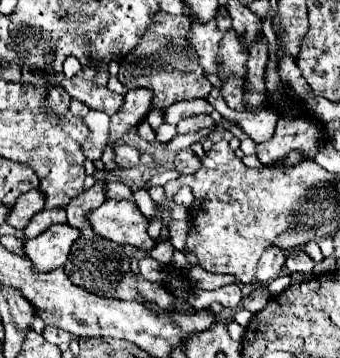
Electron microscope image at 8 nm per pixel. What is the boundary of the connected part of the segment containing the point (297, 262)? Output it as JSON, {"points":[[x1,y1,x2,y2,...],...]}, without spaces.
{"points":[[304,252,288,254,288,258,286,258,286,268,288,268,290,272,300,272,300,274,308,276,308,274,312,272,312,268,314,268,314,262,312,262,312,258,310,258,308,254,304,254]]}

